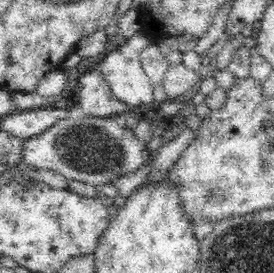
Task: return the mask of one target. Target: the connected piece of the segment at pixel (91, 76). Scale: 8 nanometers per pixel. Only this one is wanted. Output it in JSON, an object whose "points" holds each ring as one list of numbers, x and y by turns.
{"points":[[90,69,81,74,77,87,73,90,78,97,78,105,87,115,113,117,125,110,134,112,135,106,129,106,112,95,111,87,107,84,100,69]]}

